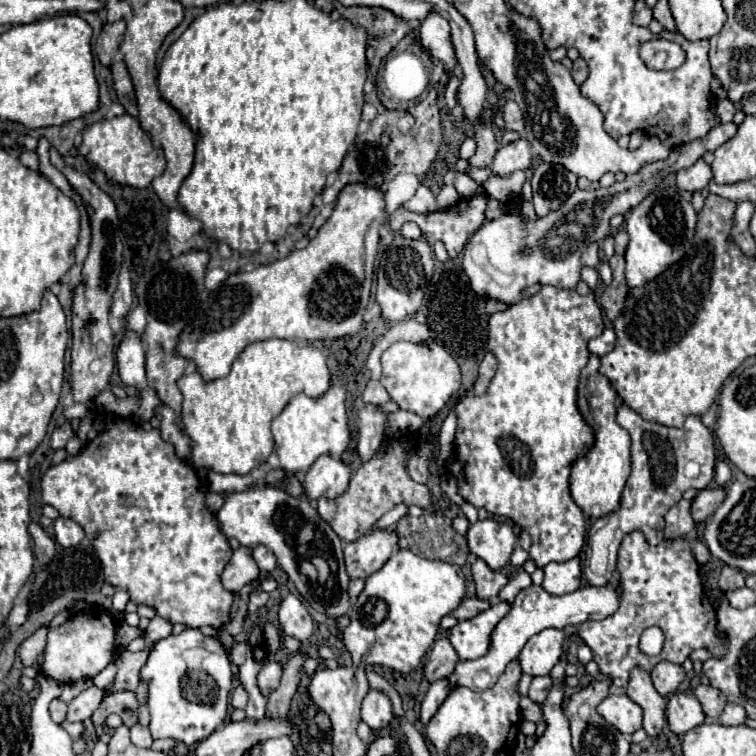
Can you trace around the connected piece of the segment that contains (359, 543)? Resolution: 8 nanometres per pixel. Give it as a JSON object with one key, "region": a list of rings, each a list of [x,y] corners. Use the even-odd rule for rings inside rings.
{"region":[[[372,530],[344,546],[346,572],[350,578],[368,578],[380,570],[392,552],[398,550],[398,534],[390,530]]]}

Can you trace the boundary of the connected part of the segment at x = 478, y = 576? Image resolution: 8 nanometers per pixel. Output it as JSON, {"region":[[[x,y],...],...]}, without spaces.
{"region":[[[476,560],[472,564],[472,576],[476,584],[476,596],[482,600],[492,600],[508,584],[508,576],[504,576],[502,572],[490,570],[484,564],[484,560]]]}

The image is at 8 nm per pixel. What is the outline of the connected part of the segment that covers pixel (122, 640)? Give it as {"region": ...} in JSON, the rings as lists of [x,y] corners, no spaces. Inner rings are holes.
{"region":[[[122,624],[122,626],[118,626],[118,630],[116,630],[116,644],[118,644],[118,646],[122,644],[122,648],[126,648],[126,644],[130,644],[136,636],[142,636],[142,630],[130,628],[130,626]]]}

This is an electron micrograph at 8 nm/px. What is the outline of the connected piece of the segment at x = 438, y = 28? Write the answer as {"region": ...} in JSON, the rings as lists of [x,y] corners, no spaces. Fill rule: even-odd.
{"region":[[[432,12],[432,16],[420,24],[420,38],[430,56],[434,60],[440,60],[444,72],[452,72],[456,68],[456,52],[450,40],[450,28],[442,16],[436,16],[436,12]]]}

